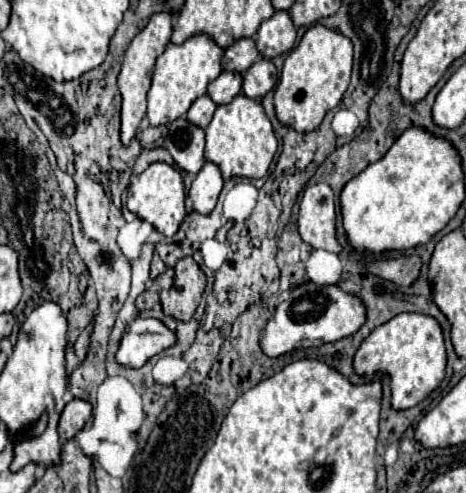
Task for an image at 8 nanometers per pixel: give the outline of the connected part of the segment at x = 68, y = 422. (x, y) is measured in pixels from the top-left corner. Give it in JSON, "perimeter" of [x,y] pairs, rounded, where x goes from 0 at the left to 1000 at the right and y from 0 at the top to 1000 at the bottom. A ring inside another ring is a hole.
{"perimeter":[[[152,811],[139,832],[131,836],[127,852],[127,884],[135,892],[161,888],[161,880],[182,864],[182,856],[195,848],[195,819],[182,811]]]}

